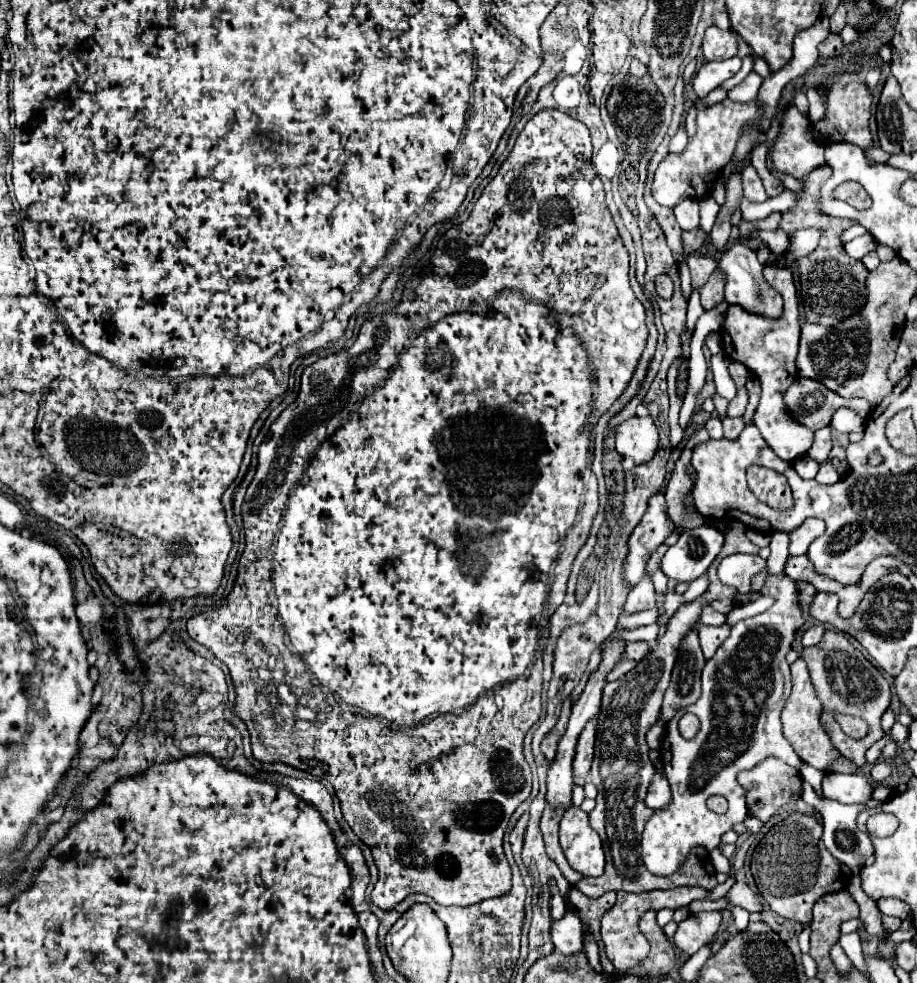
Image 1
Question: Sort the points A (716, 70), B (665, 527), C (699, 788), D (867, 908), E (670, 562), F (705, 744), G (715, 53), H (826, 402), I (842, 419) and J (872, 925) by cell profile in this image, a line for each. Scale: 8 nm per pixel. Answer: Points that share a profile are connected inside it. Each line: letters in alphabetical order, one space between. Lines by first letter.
A
B
C F
D J
E
G
H
I

